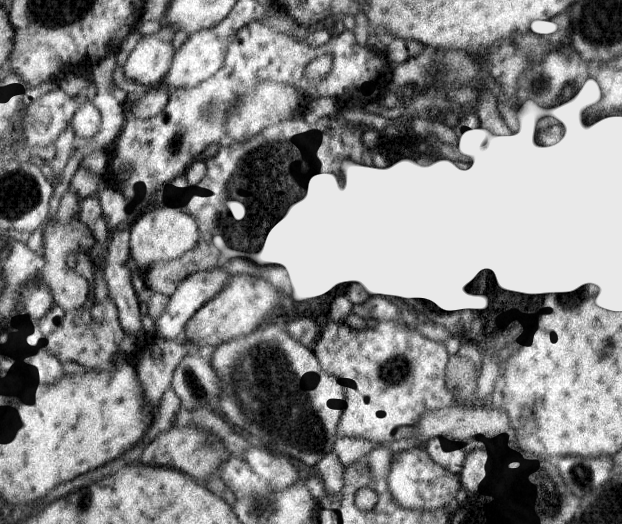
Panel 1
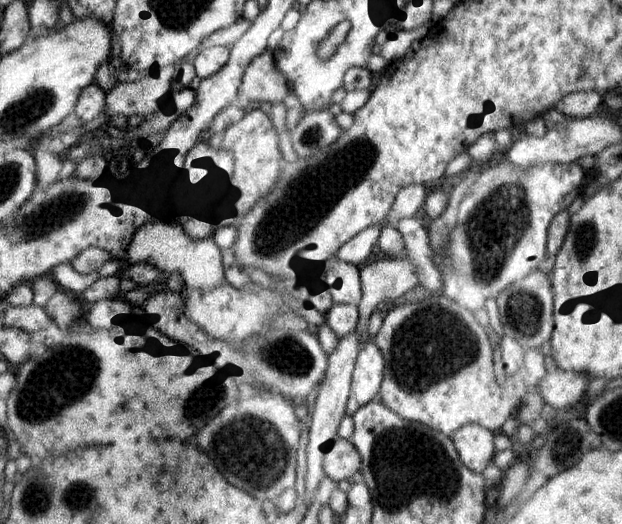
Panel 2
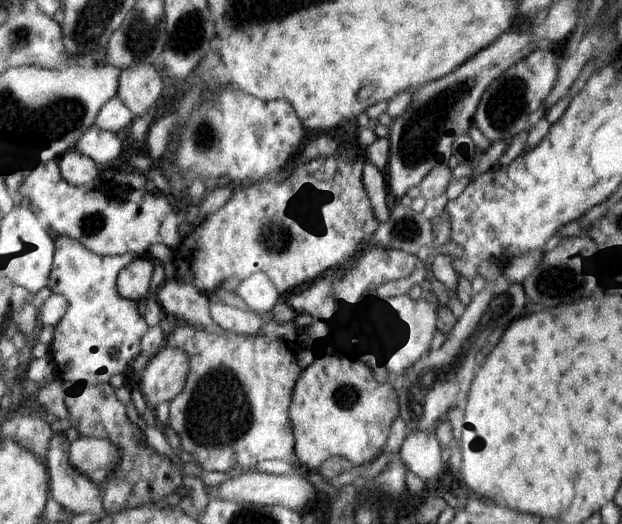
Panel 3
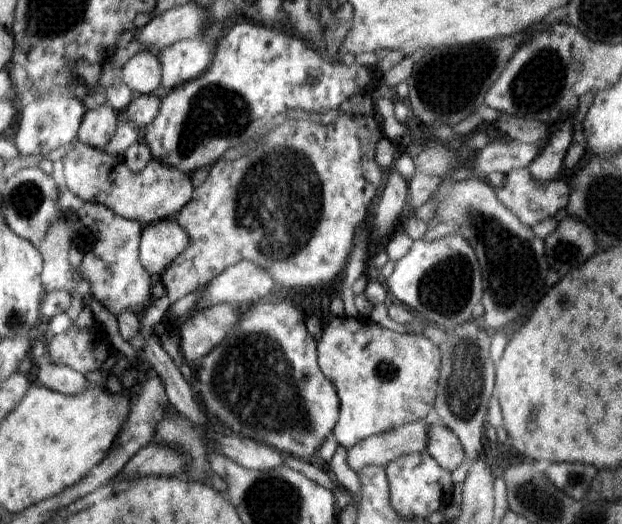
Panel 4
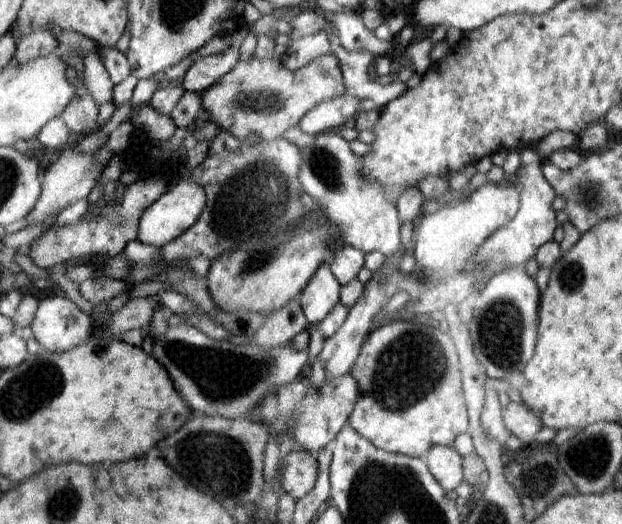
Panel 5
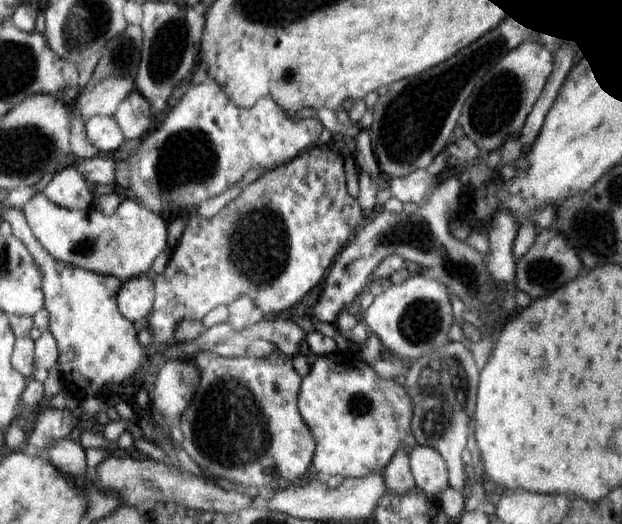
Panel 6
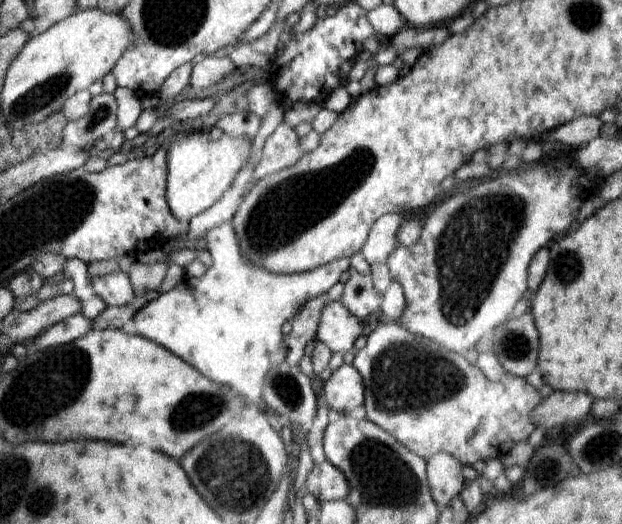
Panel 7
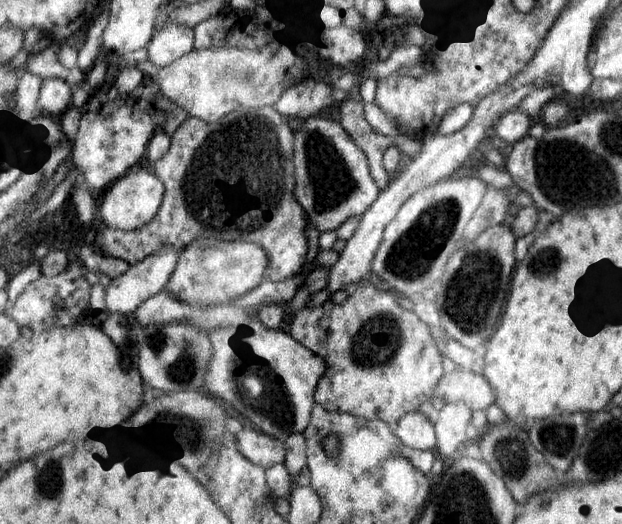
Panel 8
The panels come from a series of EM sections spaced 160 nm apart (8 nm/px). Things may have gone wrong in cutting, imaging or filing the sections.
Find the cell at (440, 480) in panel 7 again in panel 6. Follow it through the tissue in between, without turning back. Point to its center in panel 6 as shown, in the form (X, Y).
(429, 467)

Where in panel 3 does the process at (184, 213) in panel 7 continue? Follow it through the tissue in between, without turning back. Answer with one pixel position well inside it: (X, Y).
(134, 282)

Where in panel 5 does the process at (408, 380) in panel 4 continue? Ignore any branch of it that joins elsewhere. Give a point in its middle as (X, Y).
(412, 395)

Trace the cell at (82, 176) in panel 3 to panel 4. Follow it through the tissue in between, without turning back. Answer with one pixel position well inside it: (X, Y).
(98, 126)

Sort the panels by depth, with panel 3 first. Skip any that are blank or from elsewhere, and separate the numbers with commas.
3, 6, 4, 1, 8, 5, 2, 7

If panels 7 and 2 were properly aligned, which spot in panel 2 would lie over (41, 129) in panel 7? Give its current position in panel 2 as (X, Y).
(50, 122)

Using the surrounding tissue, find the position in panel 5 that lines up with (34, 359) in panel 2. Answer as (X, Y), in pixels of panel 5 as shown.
(13, 365)

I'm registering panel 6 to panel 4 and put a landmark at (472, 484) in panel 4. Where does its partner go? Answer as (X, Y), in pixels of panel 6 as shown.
(460, 513)

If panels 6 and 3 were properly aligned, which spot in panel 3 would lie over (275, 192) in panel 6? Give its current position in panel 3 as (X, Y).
(282, 181)

